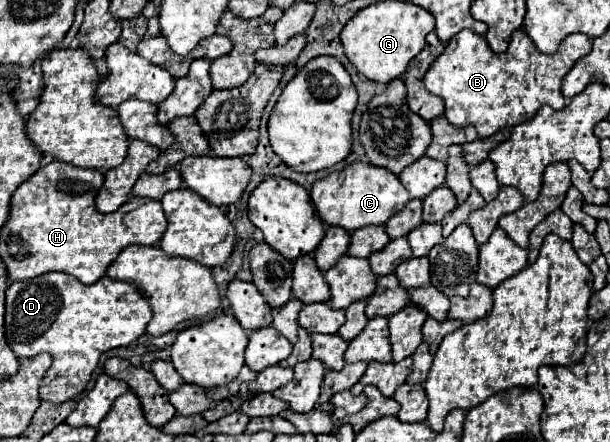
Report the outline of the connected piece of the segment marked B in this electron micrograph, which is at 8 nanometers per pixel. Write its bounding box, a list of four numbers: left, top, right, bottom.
[424,28,592,138]

